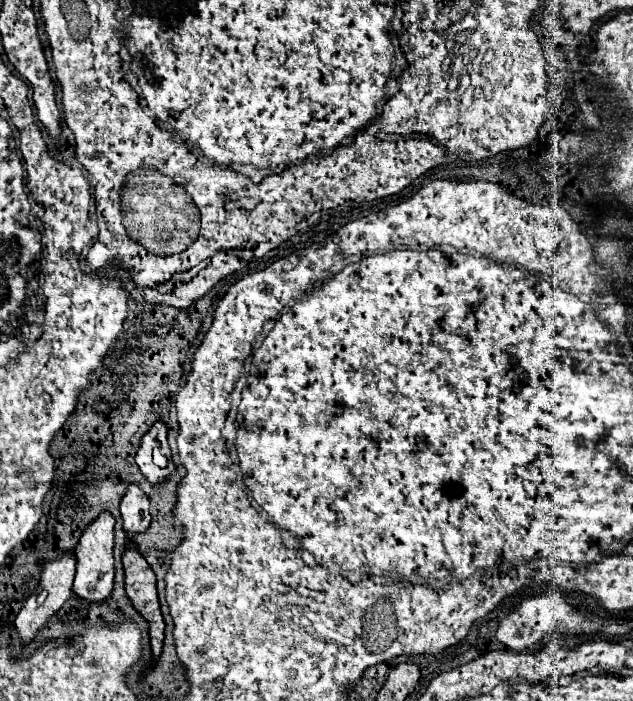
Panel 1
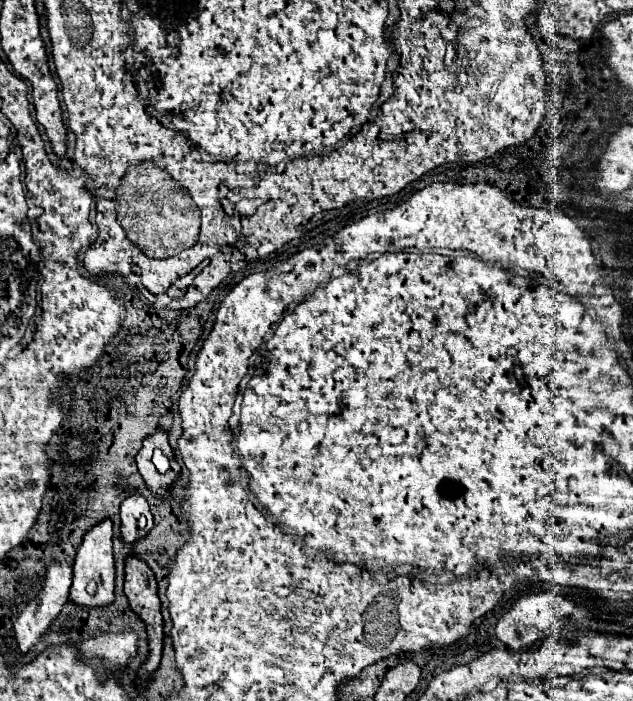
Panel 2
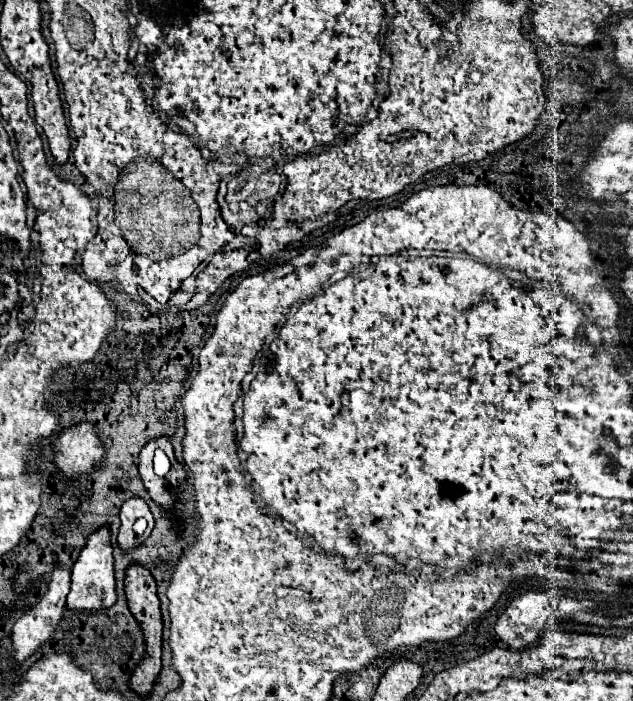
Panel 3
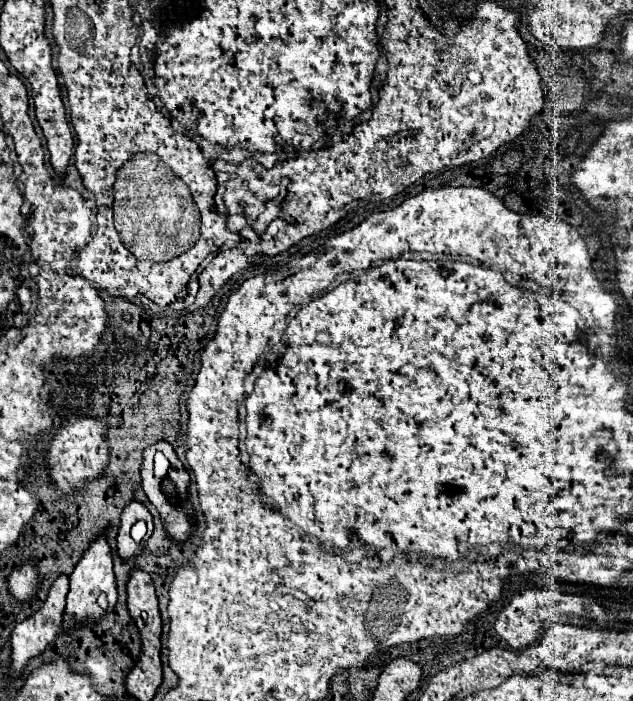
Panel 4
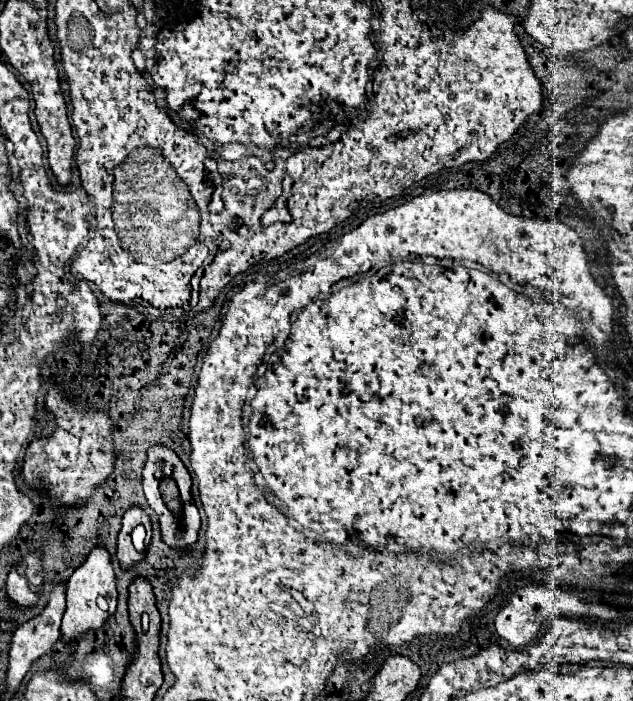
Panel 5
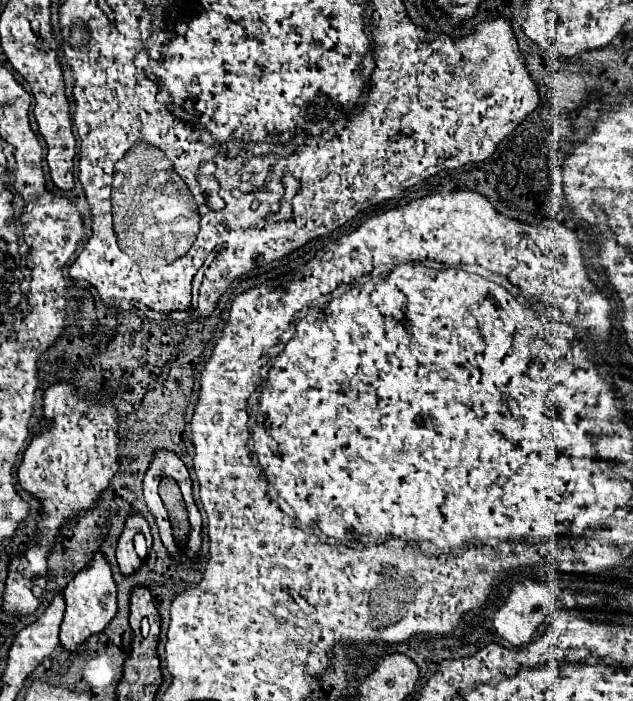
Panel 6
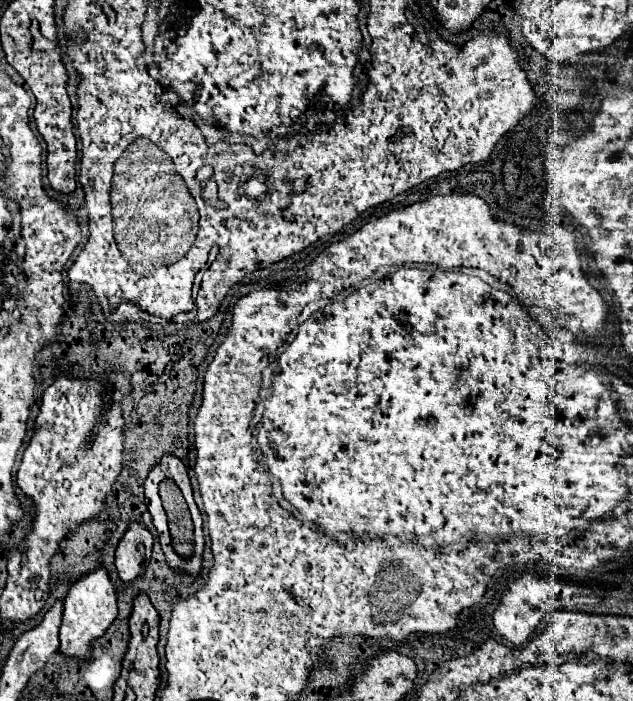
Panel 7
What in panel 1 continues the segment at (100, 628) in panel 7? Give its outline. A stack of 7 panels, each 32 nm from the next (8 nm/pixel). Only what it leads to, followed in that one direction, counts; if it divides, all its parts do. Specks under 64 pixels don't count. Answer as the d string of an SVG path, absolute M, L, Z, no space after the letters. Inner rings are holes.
M104 510L96 516L96 520L92 520L80 540L78 540L78 546L76 546L76 558L78 558L78 564L76 564L76 578L74 578L74 594L80 596L82 600L88 600L88 602L100 602L104 598L110 596L112 592L112 584L114 584L114 558L112 558L112 544L114 544L114 516Z

